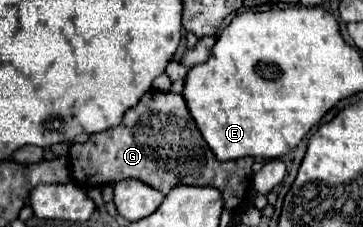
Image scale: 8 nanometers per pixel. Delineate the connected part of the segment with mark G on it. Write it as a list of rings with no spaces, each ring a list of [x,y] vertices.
[[[149,90],[135,110],[123,116],[123,122],[103,134],[93,134],[87,142],[71,144],[71,182],[89,190],[107,184],[115,184],[123,178],[135,178],[143,184],[169,194],[177,184],[217,186],[227,200],[227,208],[235,208],[245,194],[249,180],[253,178],[253,160],[219,162],[211,148],[203,140],[195,120],[189,114],[185,98],[173,92]]]

